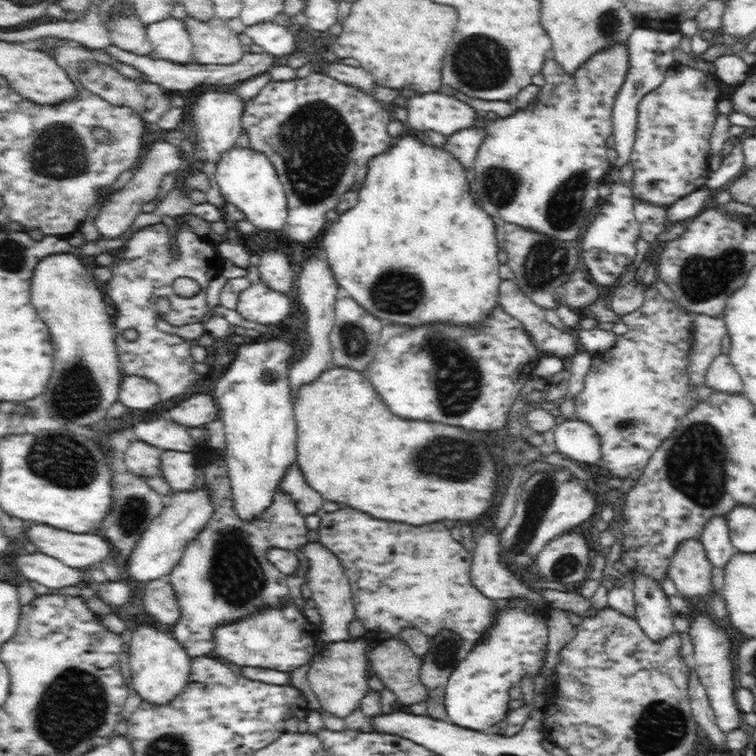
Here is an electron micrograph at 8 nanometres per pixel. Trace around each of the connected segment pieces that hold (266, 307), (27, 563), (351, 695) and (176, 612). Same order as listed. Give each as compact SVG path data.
M261 282L251 283L239 294L236 311L260 324L276 324L288 316L292 300L288 293L276 291Z
M38 552L18 554L12 564L14 572L49 589L75 585L86 574L83 570L69 568L60 560Z
M355 637L345 641L328 643L320 648L317 655L310 660L311 669L308 672L309 686L312 687L322 709L345 718L352 710L360 708L363 696L367 694L367 674L370 670L367 651L370 649L367 641Z
M167 578L152 580L144 584L143 592L144 598L138 598L138 602L144 604L143 611L154 617L156 622L174 624L180 618L180 607L174 587Z

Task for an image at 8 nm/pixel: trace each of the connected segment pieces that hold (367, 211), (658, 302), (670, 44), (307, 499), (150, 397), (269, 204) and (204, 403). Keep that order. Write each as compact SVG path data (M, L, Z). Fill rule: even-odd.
M400 135L395 144L391 144L386 151L379 152L370 160L364 182L356 190L357 203L340 214L336 222L332 222L322 237L322 244L326 249L326 261L332 267L332 274L336 277L336 284L342 294L352 297L364 310L384 322L404 322L404 324L418 324L424 320L460 320L456 324L478 324L488 310L496 304L498 298L500 276L500 260L498 251L501 247L499 223L493 216L486 213L479 203L472 197L472 189L466 169L460 159L446 147L433 143L426 143L416 135Z
M646 286L642 306L621 317L627 331L617 335L614 344L594 355L588 372L584 376L584 387L575 396L575 415L578 420L589 424L601 441L602 466L620 479L637 481L644 467L652 459L656 448L667 440L684 416L699 403L698 387L692 383L688 364L694 344L695 320L677 301L670 301L653 287Z
M636 27L627 38L628 47L630 47L628 77L618 91L611 114L611 134L615 142L613 148L618 155L617 161L613 164L613 168L616 170L629 162L637 129L640 101L646 94L656 90L664 83L668 70L676 64L672 57L672 48L678 45L682 35L681 30L678 32L658 32L656 29Z
M296 464L289 468L282 481L280 484L283 484L283 490L292 496L298 505L298 509L304 515L322 513L322 505L326 502L325 499L306 483Z
M140 375L122 376L120 381L119 400L122 406L132 406L138 410L152 408L160 402L159 388L152 380Z
M232 145L220 153L215 162L214 182L220 187L224 200L238 207L262 230L280 230L286 226L288 201L284 185L276 172L276 167L264 153L252 147Z
M193 394L187 399L180 400L176 406L168 408L164 416L185 426L205 426L206 423L214 421L219 414L219 408L213 396L208 394Z

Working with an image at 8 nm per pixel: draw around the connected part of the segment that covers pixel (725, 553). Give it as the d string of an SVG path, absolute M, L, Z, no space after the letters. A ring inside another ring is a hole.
M712 515L700 539L714 567L725 567L728 560L738 552L730 540L728 521L725 515Z

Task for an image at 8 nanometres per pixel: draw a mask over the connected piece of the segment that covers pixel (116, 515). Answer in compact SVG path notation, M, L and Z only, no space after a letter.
M112 470L113 506L101 526L104 536L122 557L129 557L134 543L148 524L163 512L166 504L163 496L153 490L143 479L130 471L119 473Z

